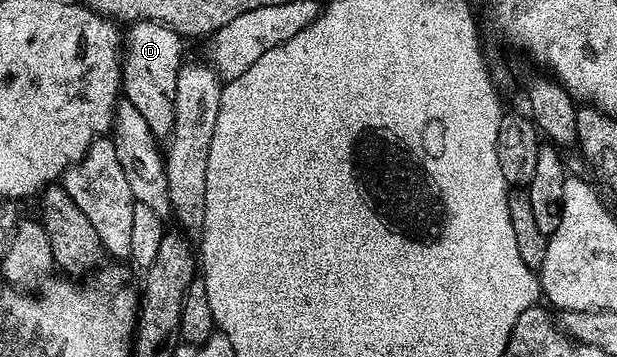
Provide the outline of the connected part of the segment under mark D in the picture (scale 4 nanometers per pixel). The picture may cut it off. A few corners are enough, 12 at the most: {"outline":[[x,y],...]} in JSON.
{"outline":[[150,19],[123,35],[121,86],[151,133],[175,121],[181,36]]}

